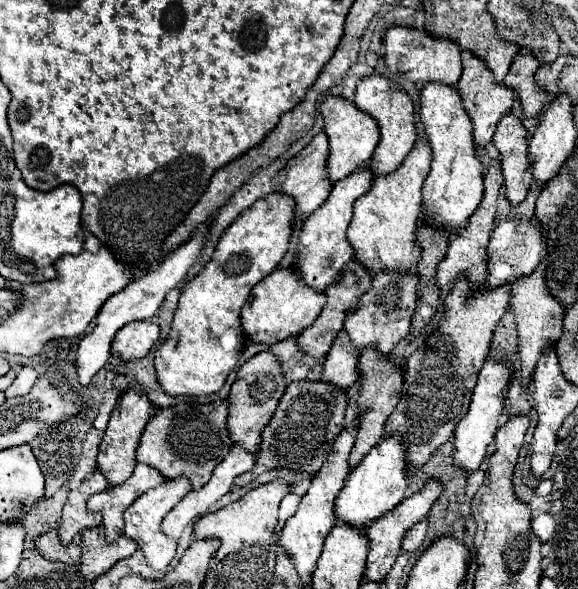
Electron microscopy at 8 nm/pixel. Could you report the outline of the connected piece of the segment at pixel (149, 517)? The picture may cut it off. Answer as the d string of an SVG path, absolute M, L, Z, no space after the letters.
M178 476L178 478L174 478L174 480L166 480L164 484L160 484L160 486L152 488L152 490L148 490L148 492L144 492L144 494L124 512L124 520L126 520L124 534L126 534L128 538L132 538L132 540L140 546L140 550L144 552L148 564L152 564L152 568L156 568L158 572L166 572L166 568L168 568L168 564L172 562L172 558L174 558L174 554L176 554L176 548L178 548L176 540L168 538L168 536L162 532L160 524L162 524L164 516L166 516L190 490L192 490L192 486L190 486L190 480L188 480L186 476Z

